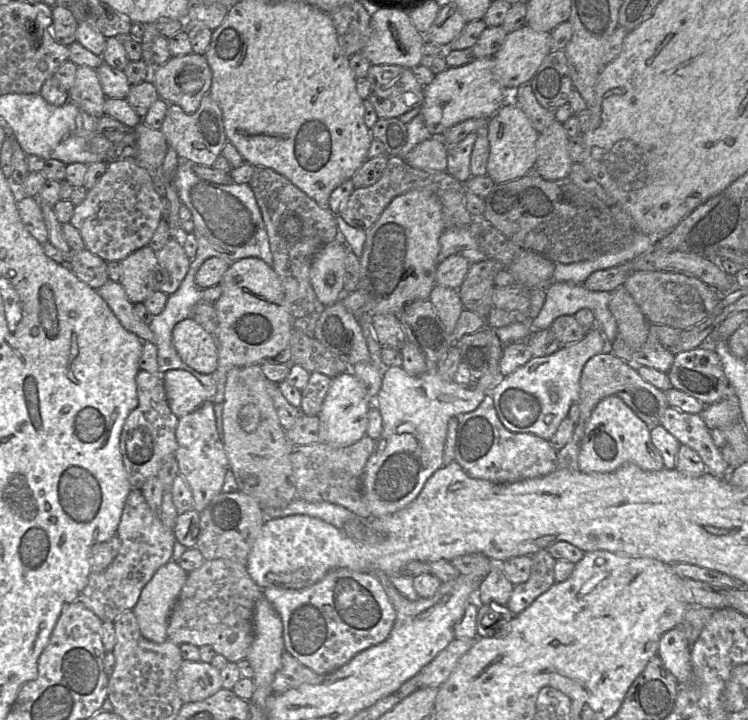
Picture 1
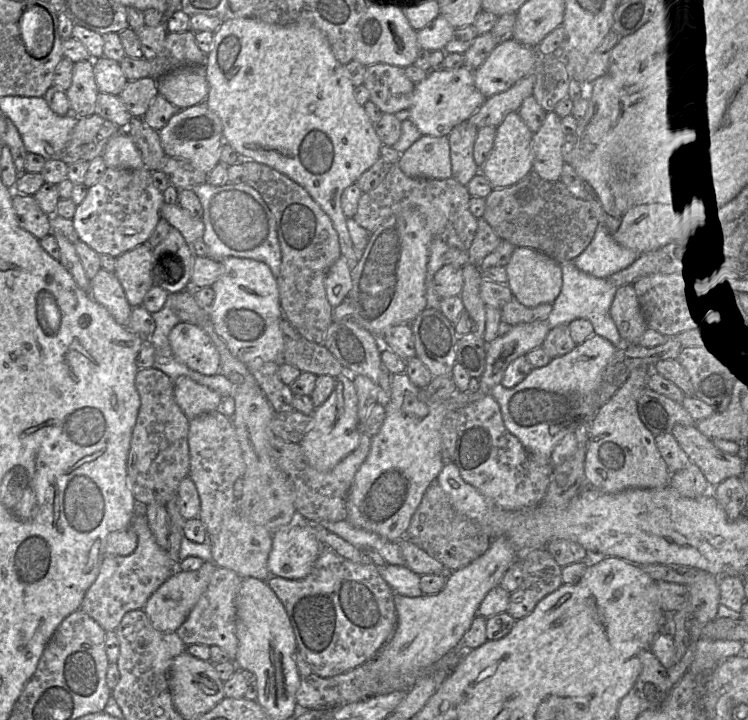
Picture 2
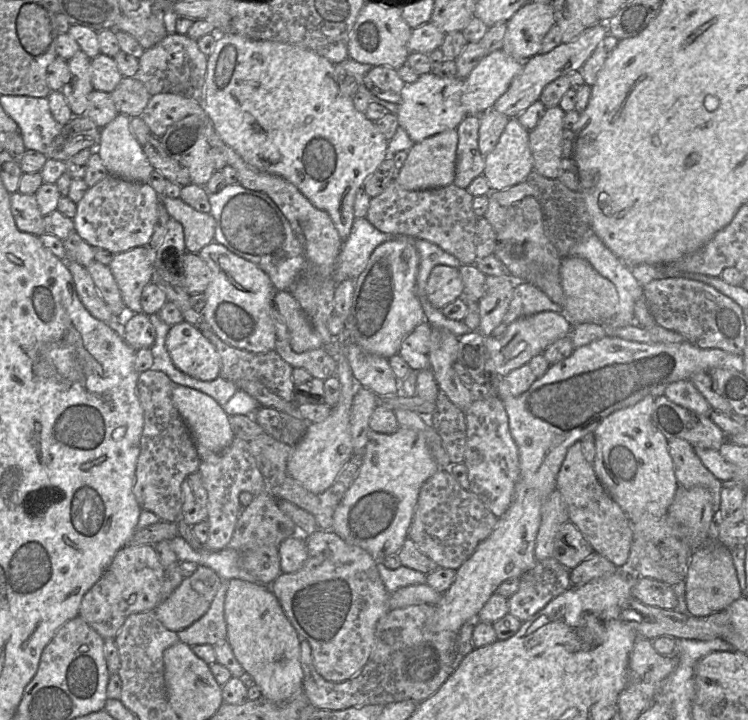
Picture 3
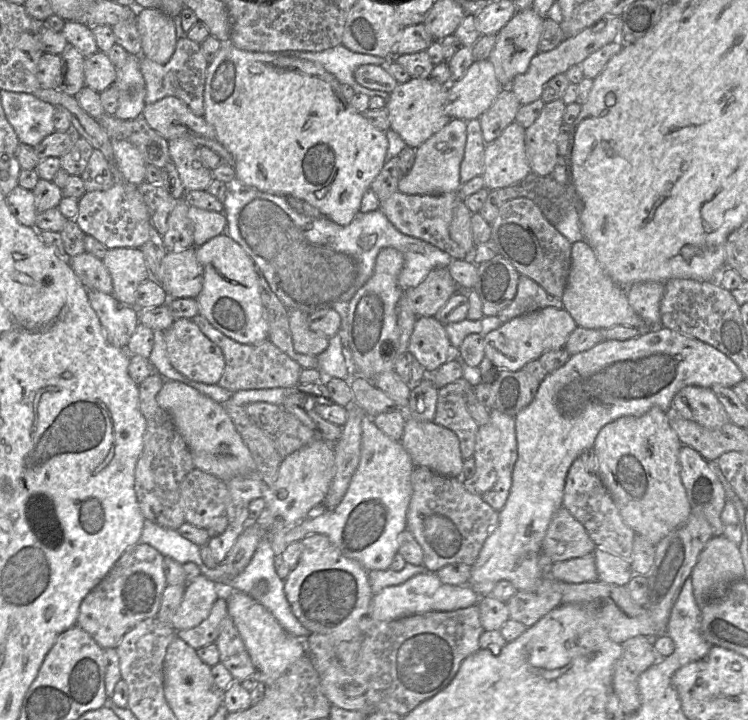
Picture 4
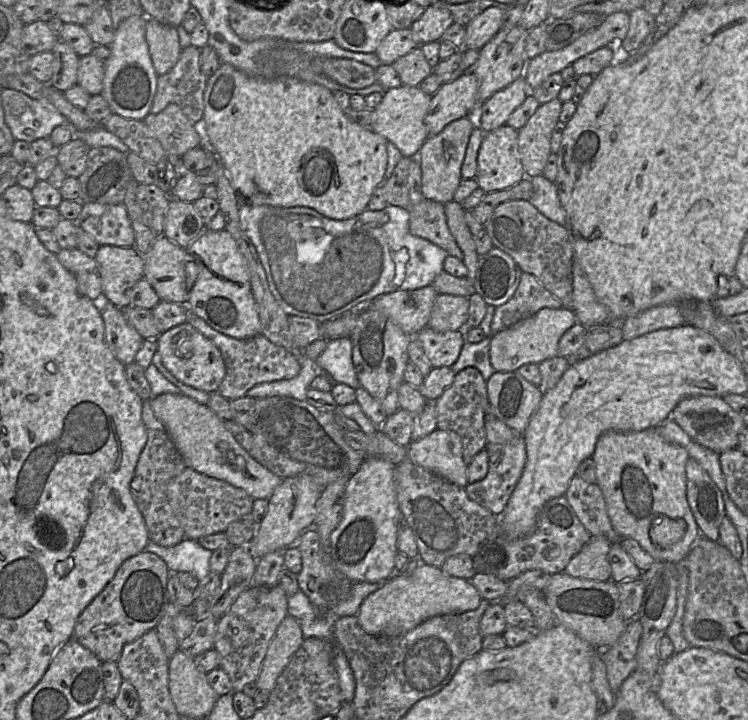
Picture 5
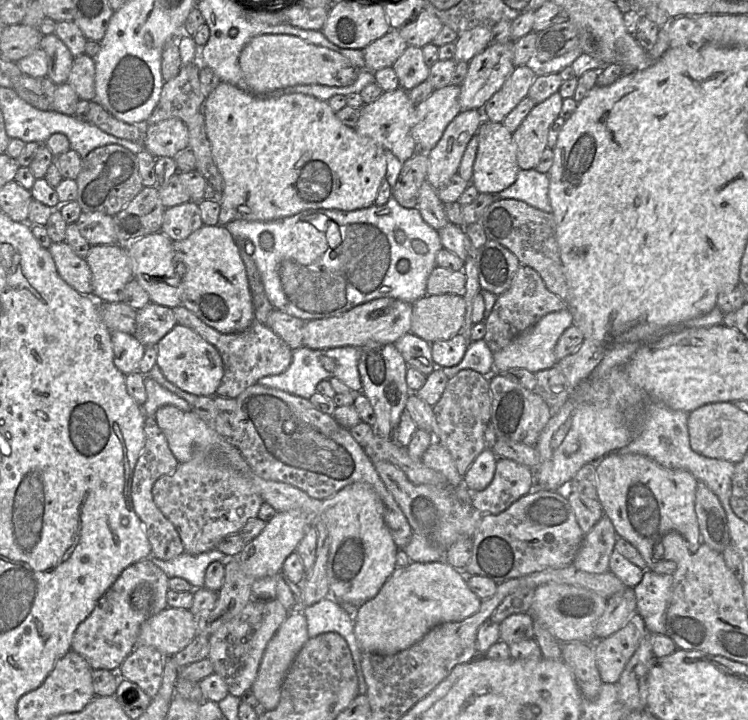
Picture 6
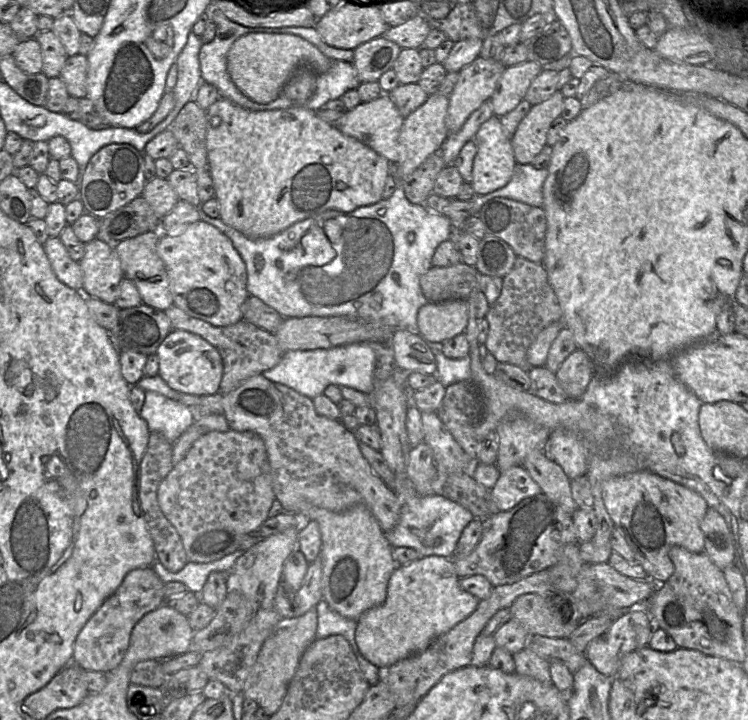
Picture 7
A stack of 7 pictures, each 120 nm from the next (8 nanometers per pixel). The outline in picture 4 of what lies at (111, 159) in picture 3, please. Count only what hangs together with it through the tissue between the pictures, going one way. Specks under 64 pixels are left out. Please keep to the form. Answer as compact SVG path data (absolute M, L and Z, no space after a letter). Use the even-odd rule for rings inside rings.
M129 55L123 67L117 70L118 108L114 116L121 120L133 120L142 116L146 87L142 76L139 56ZM111 139L118 165L127 183L140 185L145 181L146 163L137 148L128 140Z

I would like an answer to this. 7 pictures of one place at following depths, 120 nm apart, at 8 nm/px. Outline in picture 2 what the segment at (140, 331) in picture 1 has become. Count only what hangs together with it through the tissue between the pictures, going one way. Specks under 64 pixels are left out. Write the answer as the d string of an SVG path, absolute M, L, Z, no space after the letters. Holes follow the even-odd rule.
M101 268L90 280L90 295L107 309L119 325L128 324L132 308L114 272Z

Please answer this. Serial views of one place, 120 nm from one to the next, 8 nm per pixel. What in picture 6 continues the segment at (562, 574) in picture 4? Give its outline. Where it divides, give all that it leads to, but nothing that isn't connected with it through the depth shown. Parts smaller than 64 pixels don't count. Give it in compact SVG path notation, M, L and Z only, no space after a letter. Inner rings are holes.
M604 515L584 536L572 564L577 569L589 573L600 574L609 571L616 540L615 527L610 518Z

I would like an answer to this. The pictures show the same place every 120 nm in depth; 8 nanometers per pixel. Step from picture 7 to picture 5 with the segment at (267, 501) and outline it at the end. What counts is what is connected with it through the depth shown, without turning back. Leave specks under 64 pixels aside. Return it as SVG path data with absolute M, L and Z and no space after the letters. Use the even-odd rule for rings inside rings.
M188 467L169 482L167 497L185 537L196 541L203 536L224 532L232 522L250 516L255 500L241 488Z

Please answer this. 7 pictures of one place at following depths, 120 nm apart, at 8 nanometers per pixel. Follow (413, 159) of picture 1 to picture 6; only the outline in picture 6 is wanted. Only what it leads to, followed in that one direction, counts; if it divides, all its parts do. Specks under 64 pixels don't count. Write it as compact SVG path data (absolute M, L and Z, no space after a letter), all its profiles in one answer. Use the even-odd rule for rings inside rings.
M462 110L449 123L435 147L427 153L429 159L427 181L434 189L440 190L445 187L451 177L458 173L458 169L468 143L472 137L477 134L484 120L482 110Z

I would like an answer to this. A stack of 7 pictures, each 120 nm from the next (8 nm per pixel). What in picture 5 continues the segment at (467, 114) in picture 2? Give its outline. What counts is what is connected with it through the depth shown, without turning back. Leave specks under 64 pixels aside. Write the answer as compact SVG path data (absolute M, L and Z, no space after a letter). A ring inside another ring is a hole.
M401 85L383 92L383 99L375 109L375 122L372 130L392 142L402 156L418 158L419 151L429 138L425 117L430 105L431 96L424 93L418 86Z

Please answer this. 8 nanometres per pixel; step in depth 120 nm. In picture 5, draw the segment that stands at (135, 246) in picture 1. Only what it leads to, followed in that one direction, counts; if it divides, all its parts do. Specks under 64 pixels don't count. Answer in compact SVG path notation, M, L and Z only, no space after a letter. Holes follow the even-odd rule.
M85 203L77 224L99 245L132 247L135 234L123 203L116 205Z

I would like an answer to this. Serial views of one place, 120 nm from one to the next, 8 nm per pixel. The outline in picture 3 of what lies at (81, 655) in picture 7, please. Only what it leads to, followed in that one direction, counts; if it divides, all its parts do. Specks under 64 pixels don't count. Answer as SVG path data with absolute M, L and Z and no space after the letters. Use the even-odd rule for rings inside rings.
M125 545L117 551L100 579L83 596L79 616L103 639L115 639L128 616L154 611L160 603L164 571L154 545Z

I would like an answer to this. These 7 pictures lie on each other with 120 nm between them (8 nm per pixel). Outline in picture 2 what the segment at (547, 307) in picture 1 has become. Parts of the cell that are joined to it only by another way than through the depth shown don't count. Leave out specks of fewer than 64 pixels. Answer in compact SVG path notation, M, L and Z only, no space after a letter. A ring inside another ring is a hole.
M572 261L560 263L562 266L562 288L553 303L547 322L551 328L558 325L569 325L575 319L589 320L595 334L610 341L615 347L622 347L623 339L610 315L610 306L615 298L617 286L608 278L597 278L579 270Z

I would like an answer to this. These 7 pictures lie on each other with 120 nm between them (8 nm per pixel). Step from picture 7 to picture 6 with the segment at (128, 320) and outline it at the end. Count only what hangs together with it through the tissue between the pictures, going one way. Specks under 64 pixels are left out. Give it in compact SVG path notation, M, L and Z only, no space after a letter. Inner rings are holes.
M149 302L137 310L133 336L144 346L153 346L176 324L172 308Z

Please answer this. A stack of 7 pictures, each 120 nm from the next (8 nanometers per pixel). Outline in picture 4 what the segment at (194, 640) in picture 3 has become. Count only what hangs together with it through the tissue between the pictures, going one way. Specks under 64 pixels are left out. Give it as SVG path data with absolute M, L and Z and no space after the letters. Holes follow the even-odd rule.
M220 596L214 602L208 617L199 625L182 631L176 631L176 637L195 650L215 642L222 620L227 615L227 604Z

